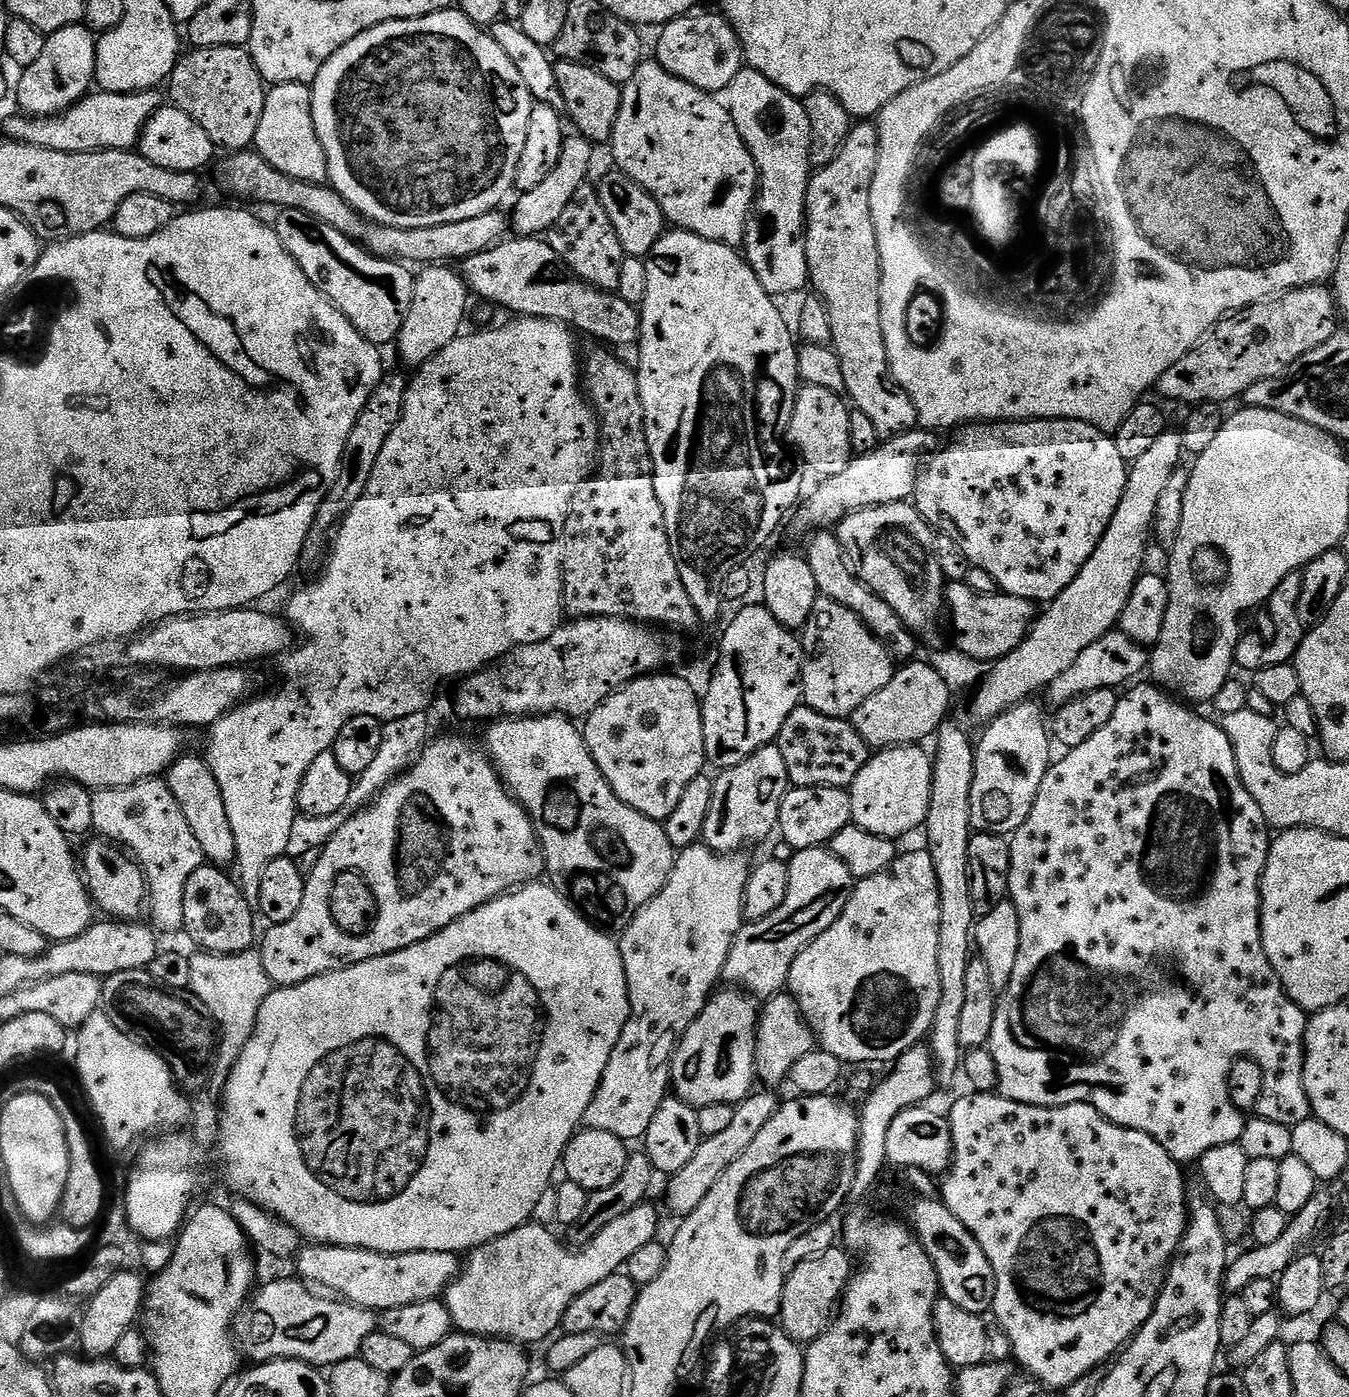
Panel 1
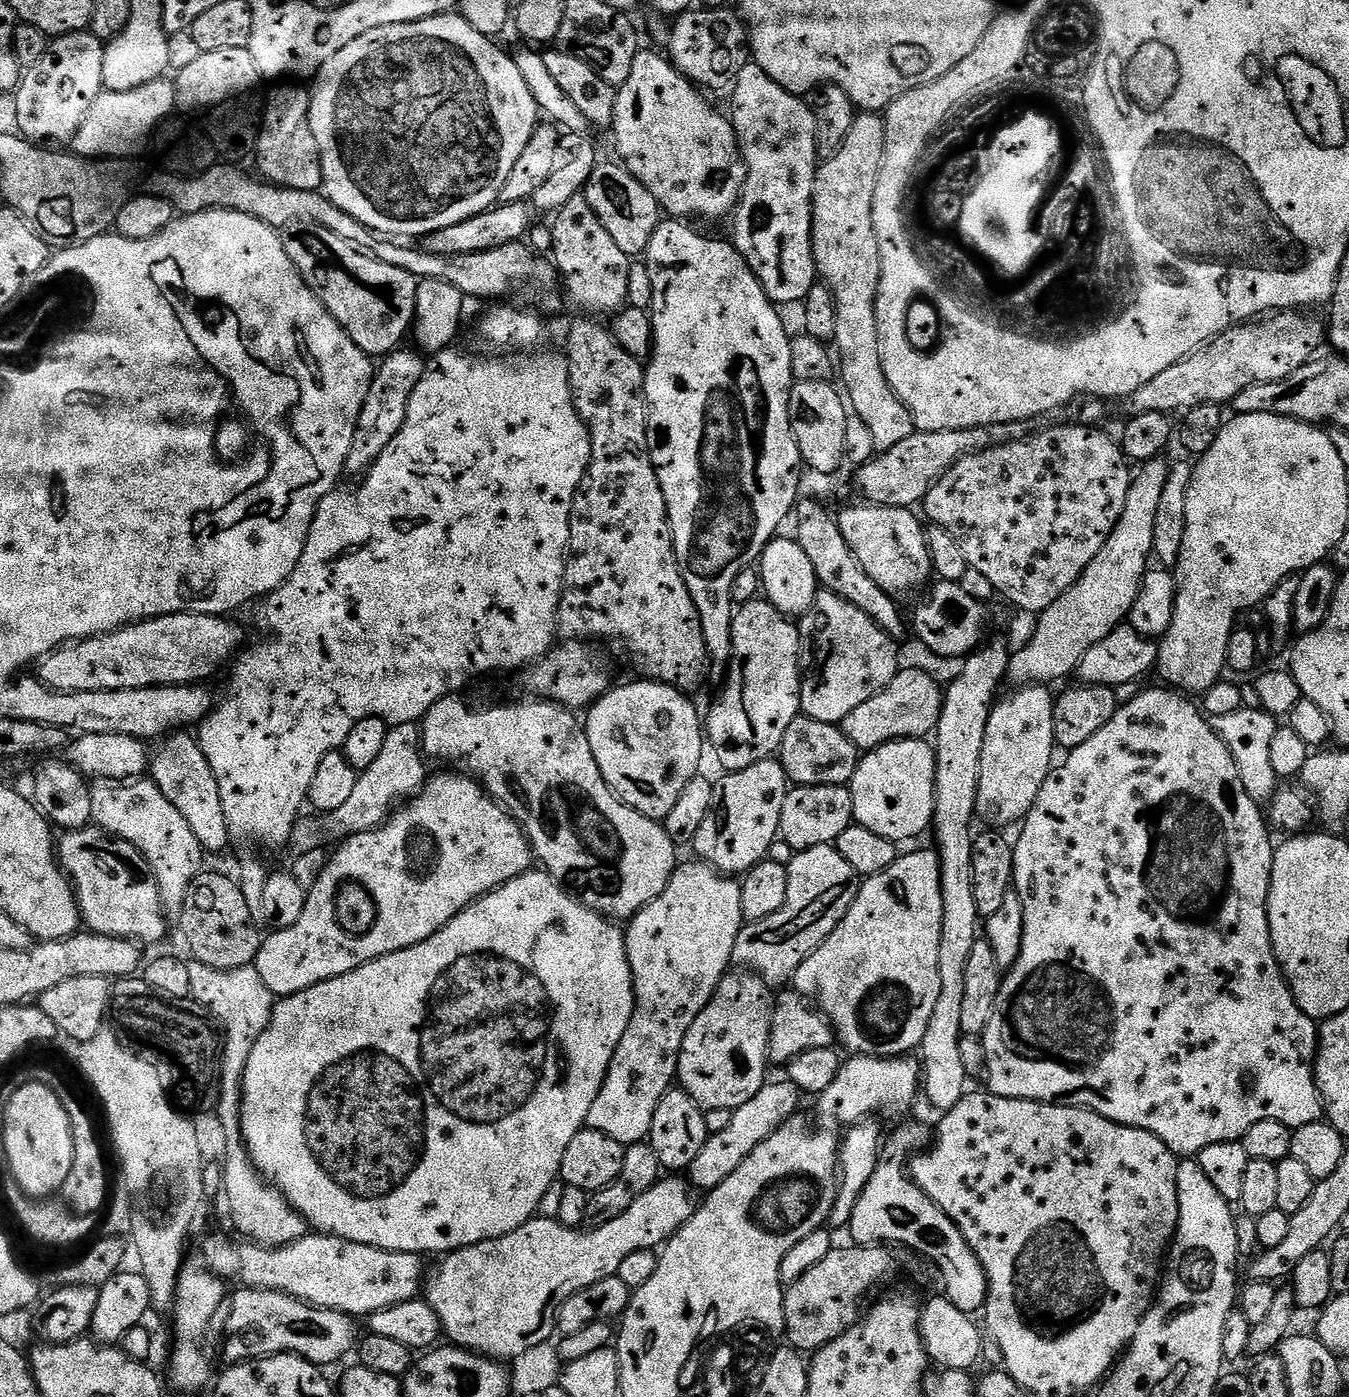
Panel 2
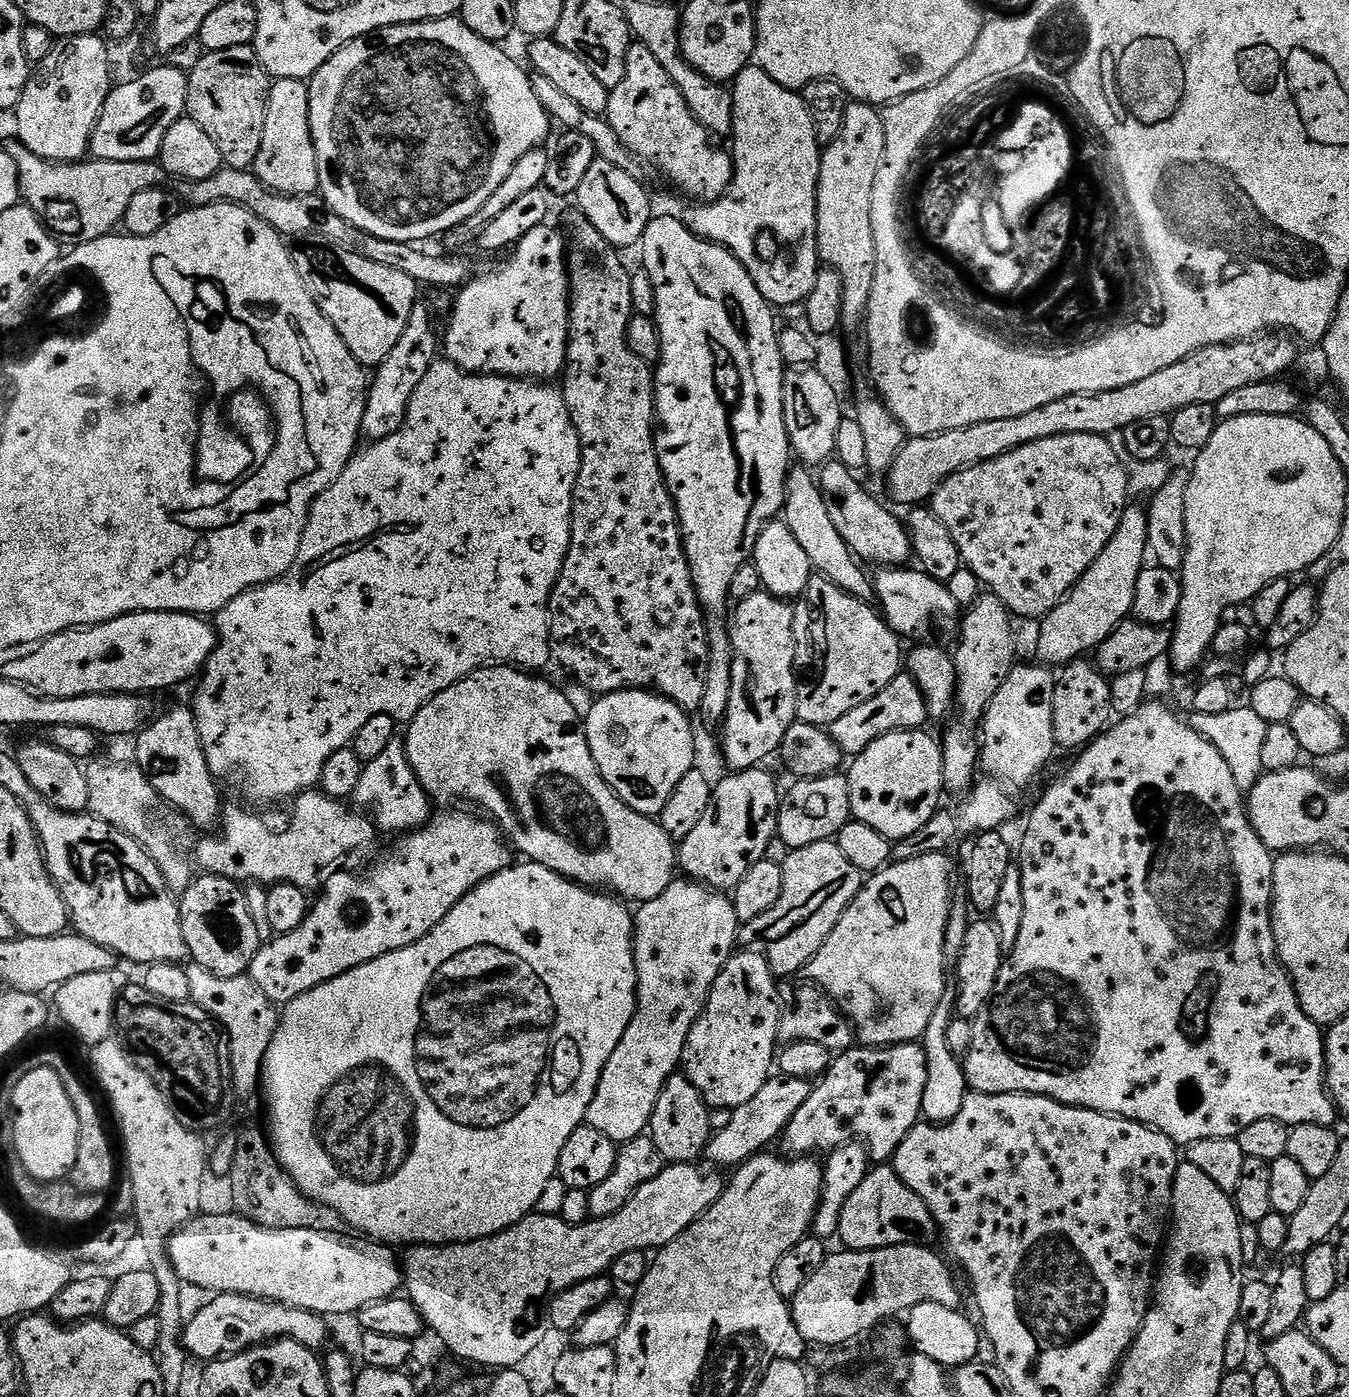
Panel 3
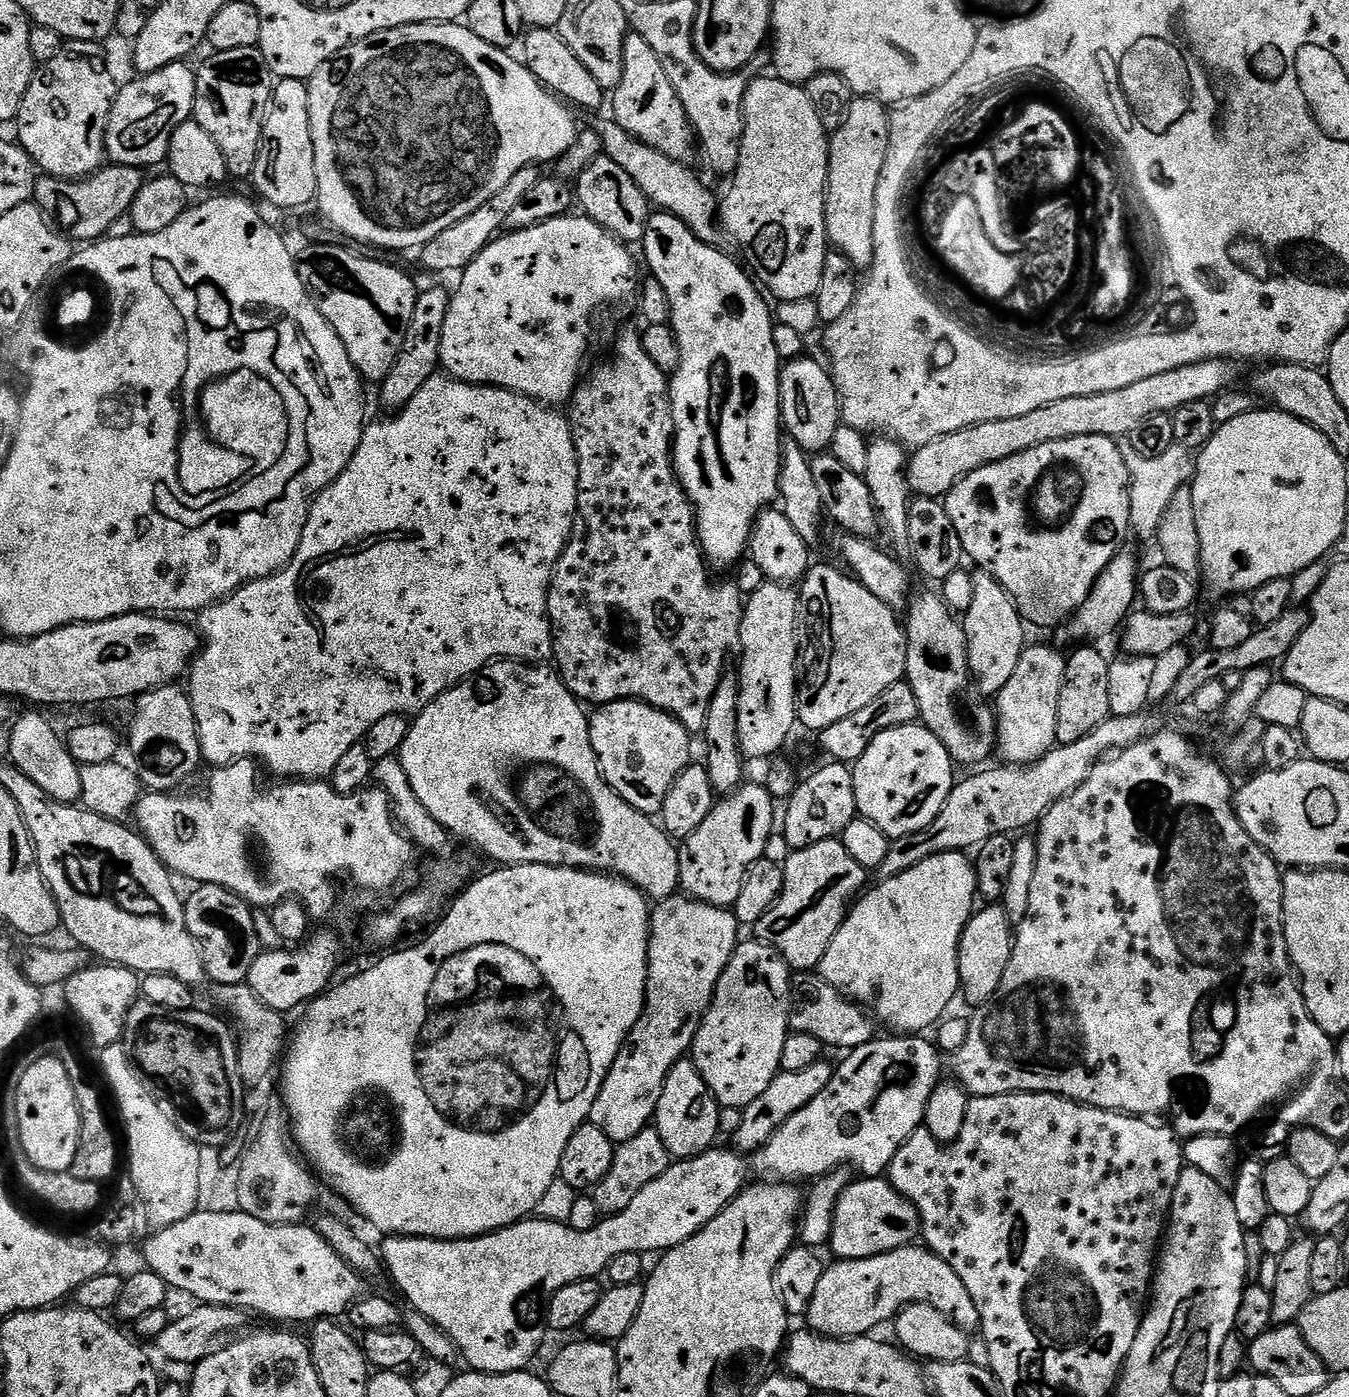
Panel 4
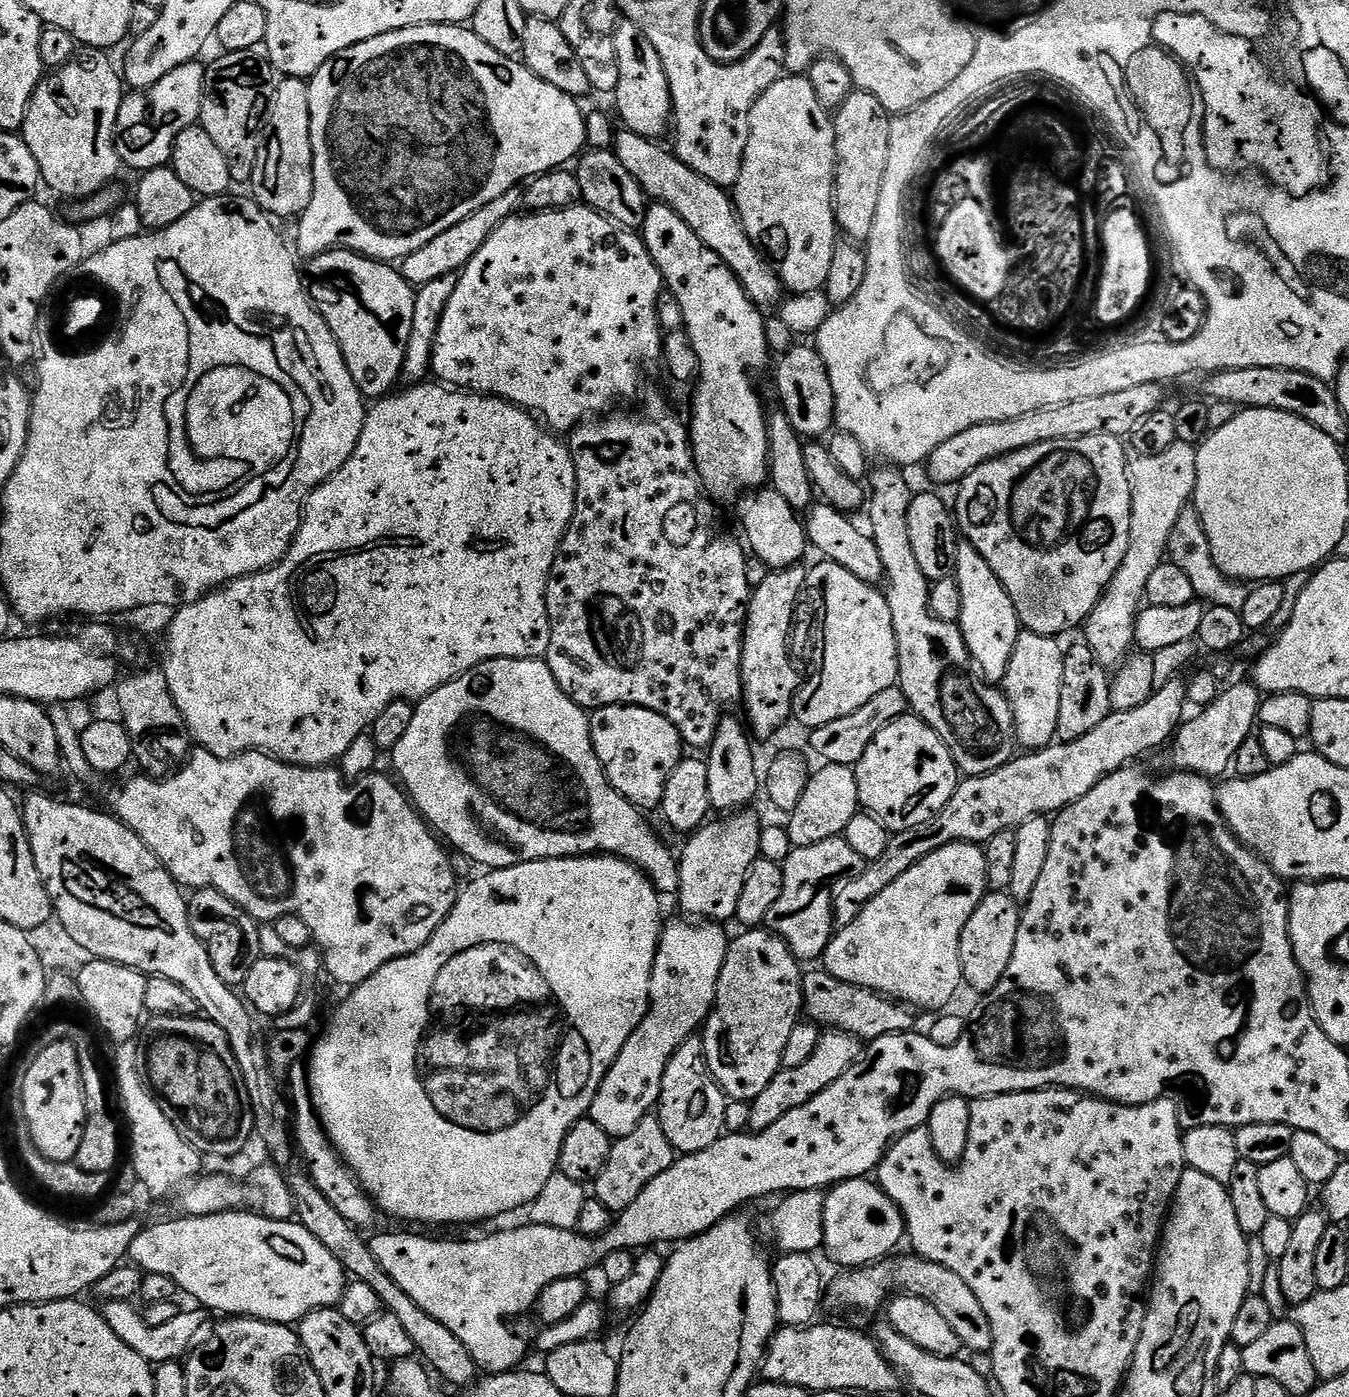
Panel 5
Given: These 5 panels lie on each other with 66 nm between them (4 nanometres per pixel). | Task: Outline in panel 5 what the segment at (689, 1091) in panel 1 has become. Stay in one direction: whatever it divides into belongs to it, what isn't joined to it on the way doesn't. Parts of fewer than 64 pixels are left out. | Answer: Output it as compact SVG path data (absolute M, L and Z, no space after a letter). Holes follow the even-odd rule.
M744 930L739 933L741 936L731 941L728 946L728 953L722 962L722 974L718 974L718 990L716 991L716 1004L712 1007L712 1012L708 1015L702 1029L702 1039L704 1041L704 1061L708 1064L710 1074L715 1078L716 1085L724 1091L724 1095L729 1101L746 1100L754 1101L766 1086L770 1086L773 1078L782 1071L782 1050L786 1050L786 1041L790 1038L790 1033L794 1031L794 1026L801 1019L804 1010L804 995L802 994L802 975L801 961L796 959L788 948L787 942L781 940L775 932L767 930Z

